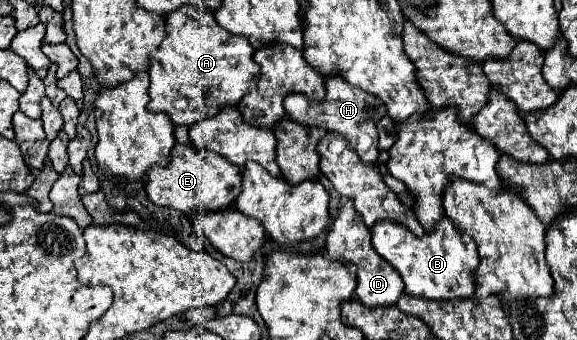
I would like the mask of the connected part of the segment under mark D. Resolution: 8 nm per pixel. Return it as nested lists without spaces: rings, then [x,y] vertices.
[[[346,200],[346,204],[340,208],[338,218],[334,220],[328,238],[326,238],[326,252],[332,260],[338,262],[352,262],[358,266],[358,286],[356,286],[356,298],[366,308],[388,308],[396,306],[398,298],[404,294],[402,278],[400,274],[382,258],[376,254],[372,242],[370,242],[370,230],[362,224],[362,216],[354,210],[352,200]]]

